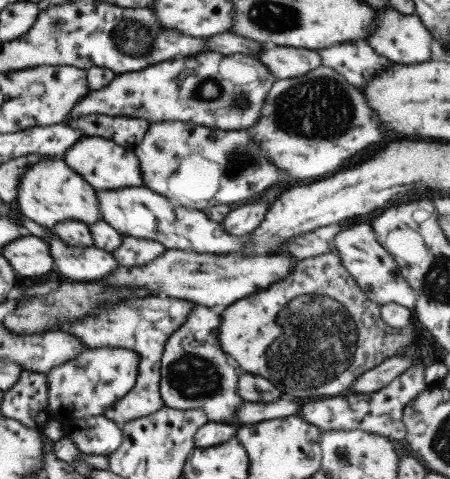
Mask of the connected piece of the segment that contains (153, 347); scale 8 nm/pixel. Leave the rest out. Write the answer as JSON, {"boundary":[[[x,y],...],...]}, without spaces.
{"boundary":[[[166,296],[134,298],[107,307],[107,309],[101,309],[95,315],[75,319],[61,327],[61,330],[77,336],[86,346],[93,349],[99,349],[99,347],[123,348],[135,351],[139,355],[135,385],[125,394],[125,397],[113,402],[109,408],[105,408],[105,417],[122,425],[155,413],[165,406],[161,391],[159,391],[162,353],[169,336],[187,321],[193,305],[189,301]]]}

